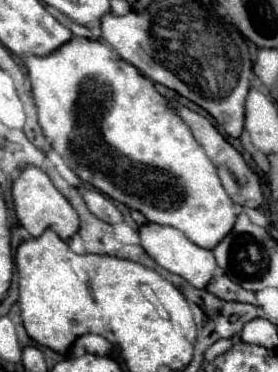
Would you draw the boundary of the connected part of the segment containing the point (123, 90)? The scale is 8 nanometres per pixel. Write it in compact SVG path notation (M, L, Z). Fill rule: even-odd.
M73 37L65 47L53 51L53 55L27 55L23 63L31 79L39 125L51 147L81 181L91 183L101 193L131 209L139 209L153 223L183 231L193 243L205 249L213 249L233 229L237 216L246 212L229 199L211 159L175 111L165 105L167 99L155 91L153 81L117 57L105 43Z

